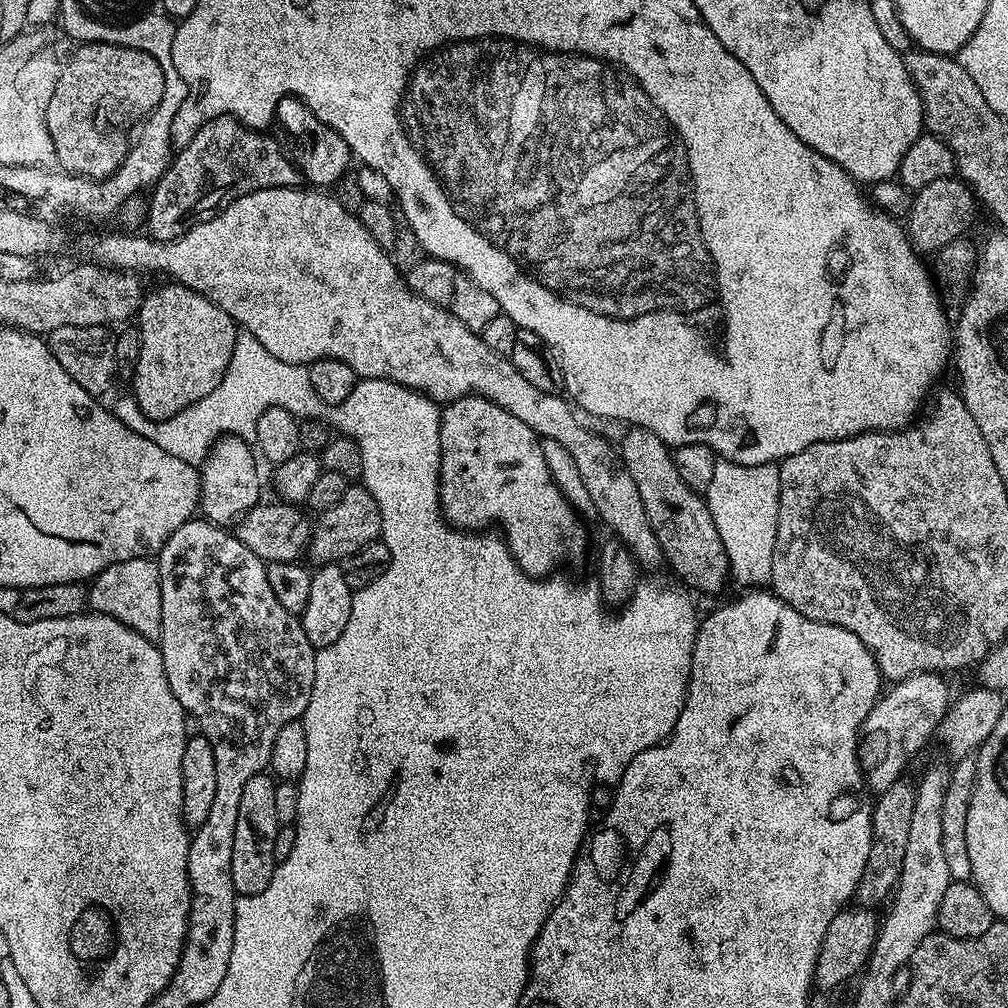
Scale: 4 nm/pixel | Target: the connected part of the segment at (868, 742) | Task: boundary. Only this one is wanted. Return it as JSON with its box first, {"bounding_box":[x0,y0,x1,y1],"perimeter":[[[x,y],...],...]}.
{"bounding_box":[860,672,950,794],"perimeter":[[[939,672],[914,674],[905,680],[895,681],[892,688],[876,701],[863,726],[860,738],[860,768],[864,772],[867,787],[879,794],[890,790],[907,772],[908,760],[935,737],[944,715],[950,707],[948,684]]]}

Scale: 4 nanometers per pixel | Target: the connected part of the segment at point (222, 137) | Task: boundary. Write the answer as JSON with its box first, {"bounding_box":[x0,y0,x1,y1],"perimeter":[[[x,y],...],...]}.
{"bounding_box":[146,116,302,240],"perimeter":[[[215,116],[213,120],[203,124],[188,139],[187,146],[173,155],[168,169],[160,175],[159,180],[151,189],[152,201],[149,199],[146,204],[147,235],[153,240],[176,240],[194,226],[215,216],[224,205],[232,203],[239,196],[267,188],[297,187],[302,180],[299,168],[286,155],[282,144],[264,135],[268,134],[248,128],[232,116]]]}

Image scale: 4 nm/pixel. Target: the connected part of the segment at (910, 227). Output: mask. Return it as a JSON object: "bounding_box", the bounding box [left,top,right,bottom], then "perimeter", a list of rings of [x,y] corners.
{"bounding_box":[906,176,978,254],"perimeter":[[[956,176],[938,178],[930,186],[922,186],[912,197],[912,209],[906,217],[906,231],[917,253],[935,254],[942,246],[961,239],[976,220],[978,197],[969,185]]]}

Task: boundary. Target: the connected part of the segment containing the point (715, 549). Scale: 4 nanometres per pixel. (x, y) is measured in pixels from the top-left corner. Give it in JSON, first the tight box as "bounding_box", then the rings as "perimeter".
{"bounding_box":[618,426,730,591],"perimeter":[[[635,426],[627,431],[618,440],[618,451],[626,470],[630,470],[630,478],[634,478],[634,486],[638,486],[638,494],[642,494],[642,504],[646,506],[647,517],[666,564],[689,584],[689,589],[718,591],[724,583],[729,583],[730,569],[726,546],[722,546],[722,538],[718,535],[718,526],[714,526],[707,499],[682,482],[682,474],[678,474],[678,466],[674,466],[672,461],[673,453],[669,445],[658,438],[658,434]]]}

